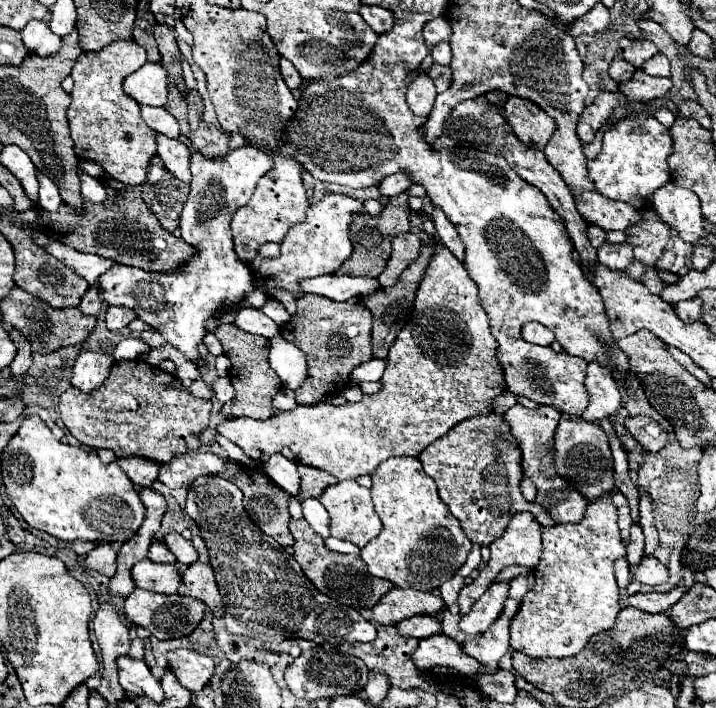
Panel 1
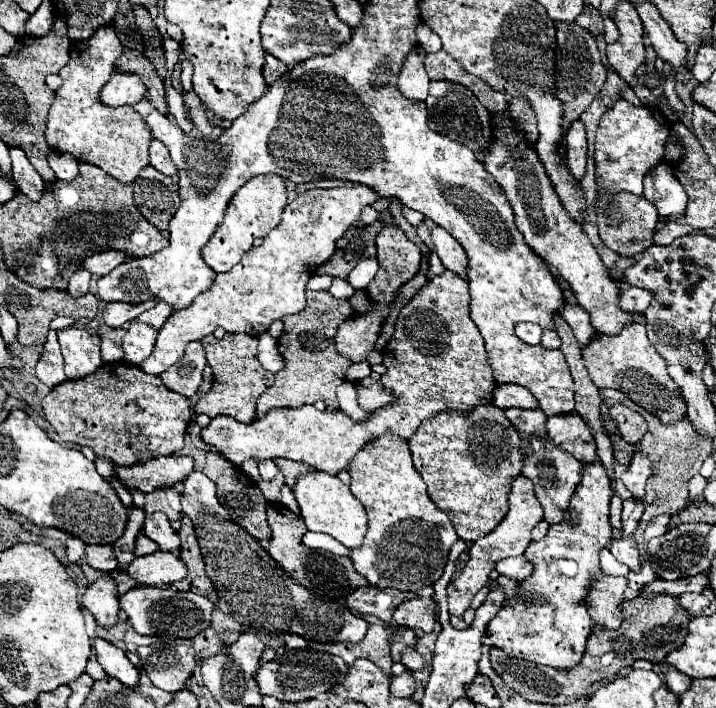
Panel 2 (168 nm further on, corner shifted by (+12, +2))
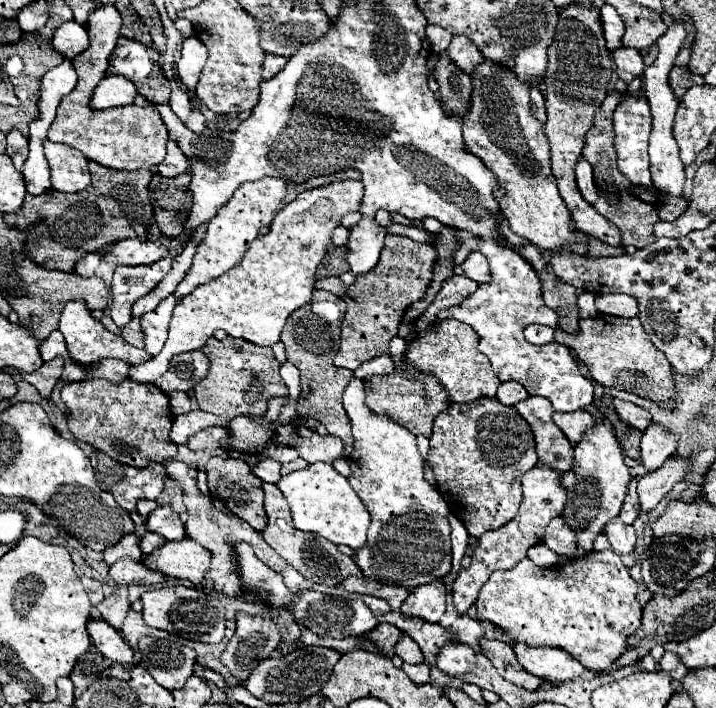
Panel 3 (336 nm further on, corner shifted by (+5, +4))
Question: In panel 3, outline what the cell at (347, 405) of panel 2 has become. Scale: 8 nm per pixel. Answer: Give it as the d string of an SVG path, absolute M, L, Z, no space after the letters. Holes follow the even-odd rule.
M359 378L351 380L351 384L343 392L343 406L347 416L351 418L355 436L355 452L349 456L351 476L347 480L371 516L367 544L359 548L355 556L355 562L359 564L363 576L375 582L403 586L407 590L443 578L451 570L451 526L447 520L449 506L443 500L443 496L435 488L431 488L423 478L423 462L417 450L417 438L403 426L395 424L393 420L387 420L387 416L375 416L373 412L367 412L365 390Z

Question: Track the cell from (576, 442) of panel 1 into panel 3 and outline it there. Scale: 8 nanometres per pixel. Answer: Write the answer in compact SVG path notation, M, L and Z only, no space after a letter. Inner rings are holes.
M575 410L571 414L553 412L553 422L563 430L571 444L577 444L583 438L583 432L595 424L595 418L587 410Z

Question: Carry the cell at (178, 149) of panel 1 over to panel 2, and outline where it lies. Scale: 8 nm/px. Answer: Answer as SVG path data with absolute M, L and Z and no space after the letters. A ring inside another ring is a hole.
M152 140L152 144L150 144L150 164L162 174L168 174L168 176L176 174L176 166L170 160L168 148L158 140Z

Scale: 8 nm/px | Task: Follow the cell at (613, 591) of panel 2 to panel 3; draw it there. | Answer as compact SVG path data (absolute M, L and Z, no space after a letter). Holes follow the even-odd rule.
M613 550L589 552L573 562L557 562L549 568L539 568L529 558L523 558L511 570L497 570L481 588L477 598L479 620L495 624L509 642L523 642L531 648L551 646L561 648L571 658L579 660L593 676L609 672L611 664L627 652L627 636L641 626L641 604L635 598L637 582L629 576L621 558Z

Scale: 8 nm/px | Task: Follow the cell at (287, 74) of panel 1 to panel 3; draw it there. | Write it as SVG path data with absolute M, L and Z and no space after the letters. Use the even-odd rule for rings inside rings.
M267 54L265 60L263 60L263 80L269 80L277 72L281 72L285 64L287 64L287 58L275 56L275 54Z

